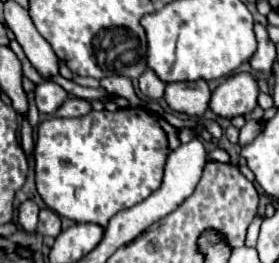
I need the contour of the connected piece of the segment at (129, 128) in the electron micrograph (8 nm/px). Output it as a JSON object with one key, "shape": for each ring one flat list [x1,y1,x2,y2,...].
{"shape":[[142,107,90,111,88,115,76,119,52,117,38,125,38,139,34,145,36,189,44,203,52,211,58,211,60,217,68,217,78,223,106,225,114,213,128,209,128,201,142,201,144,191,156,191,160,187,160,175,164,175,166,155,178,145,178,131,166,119]]}

